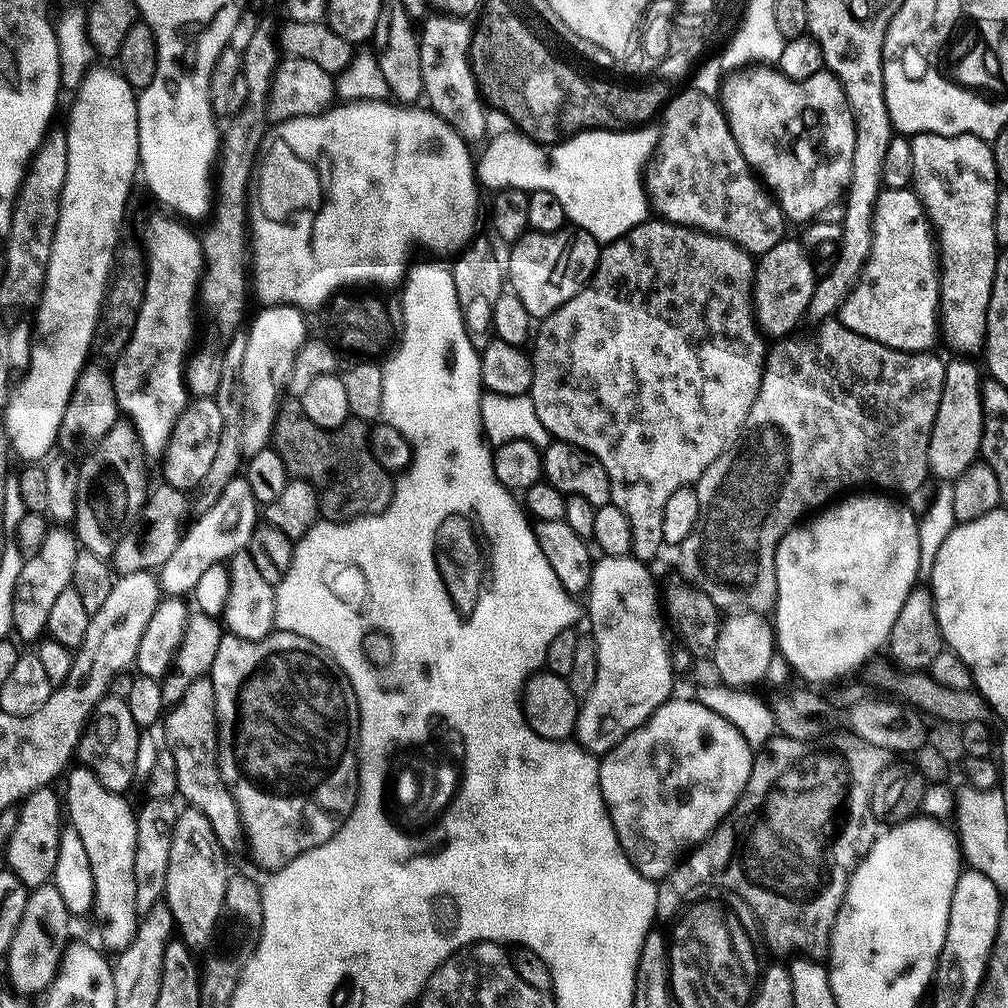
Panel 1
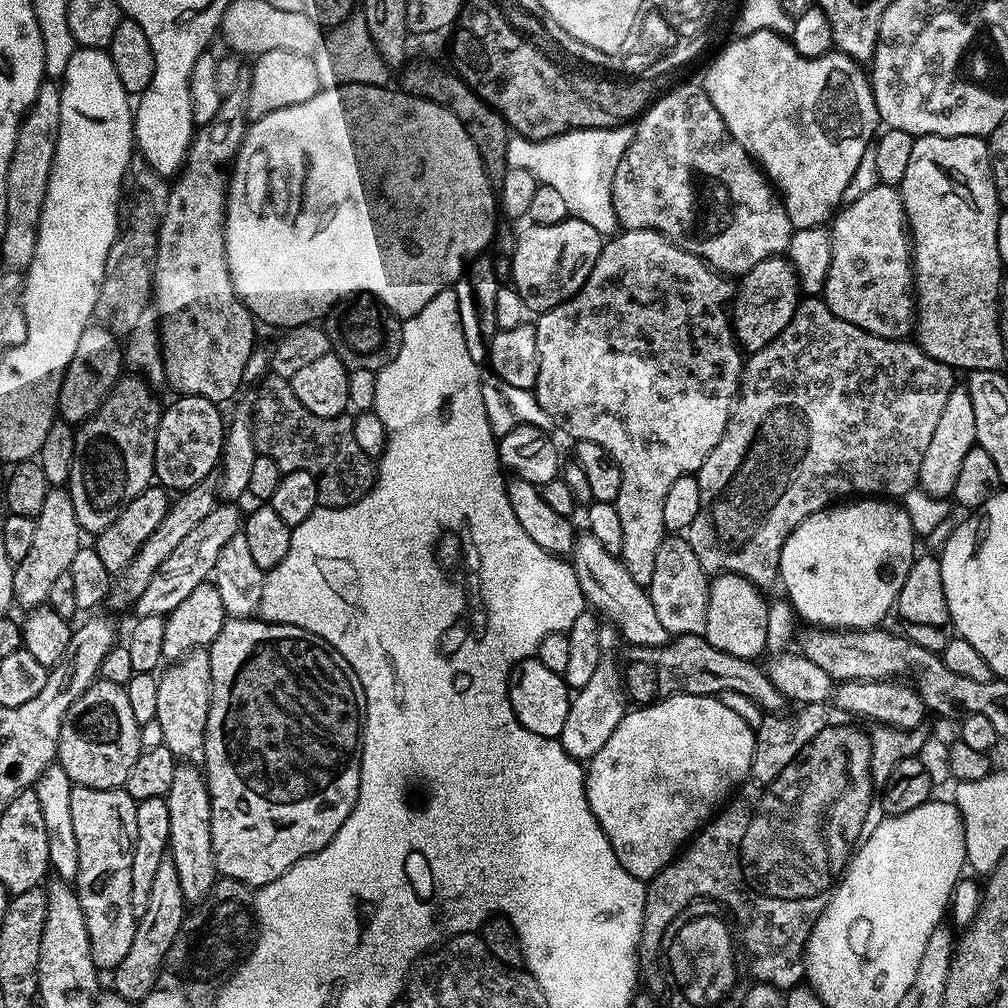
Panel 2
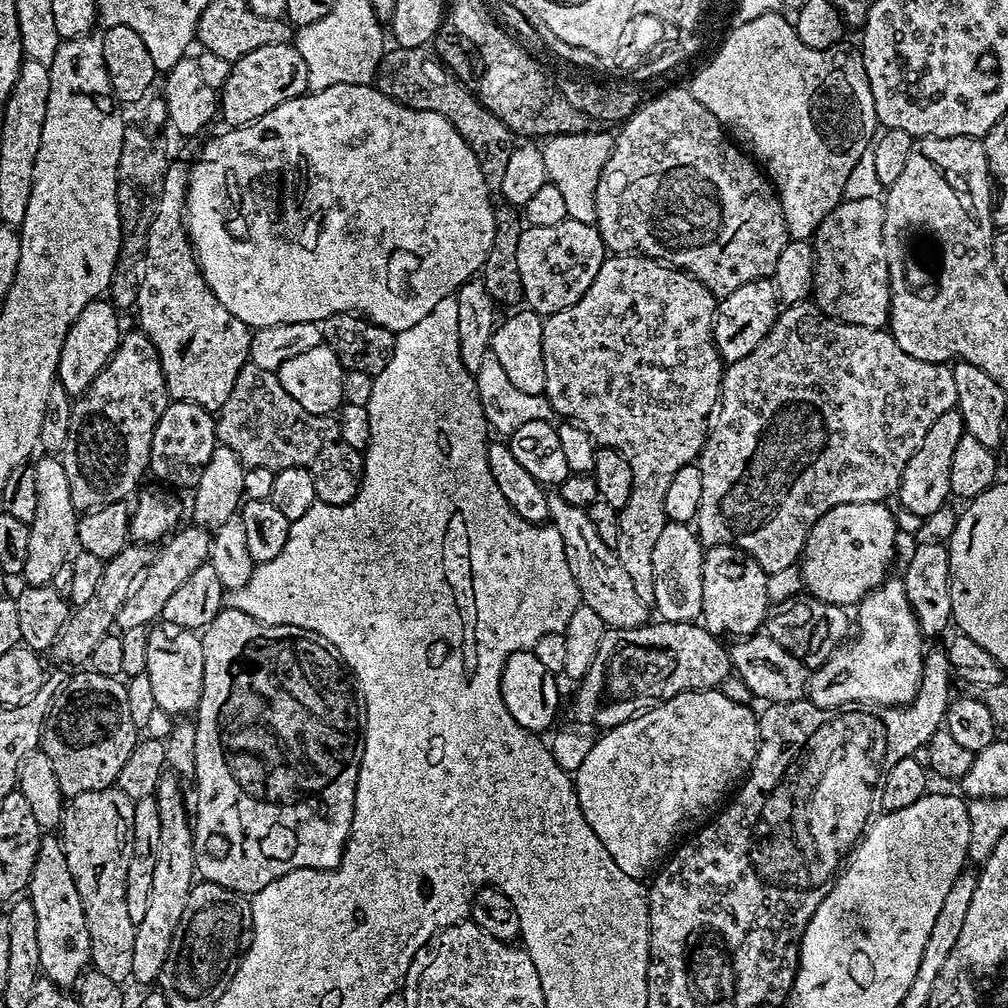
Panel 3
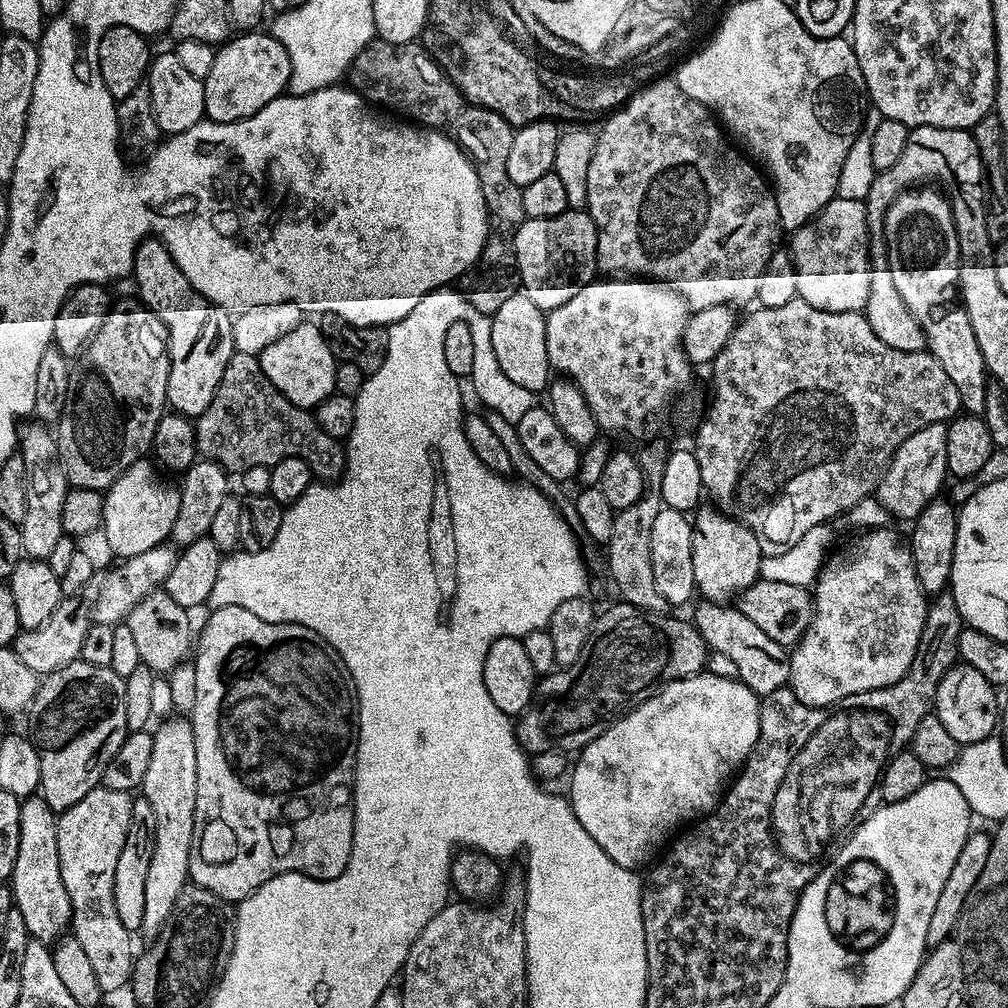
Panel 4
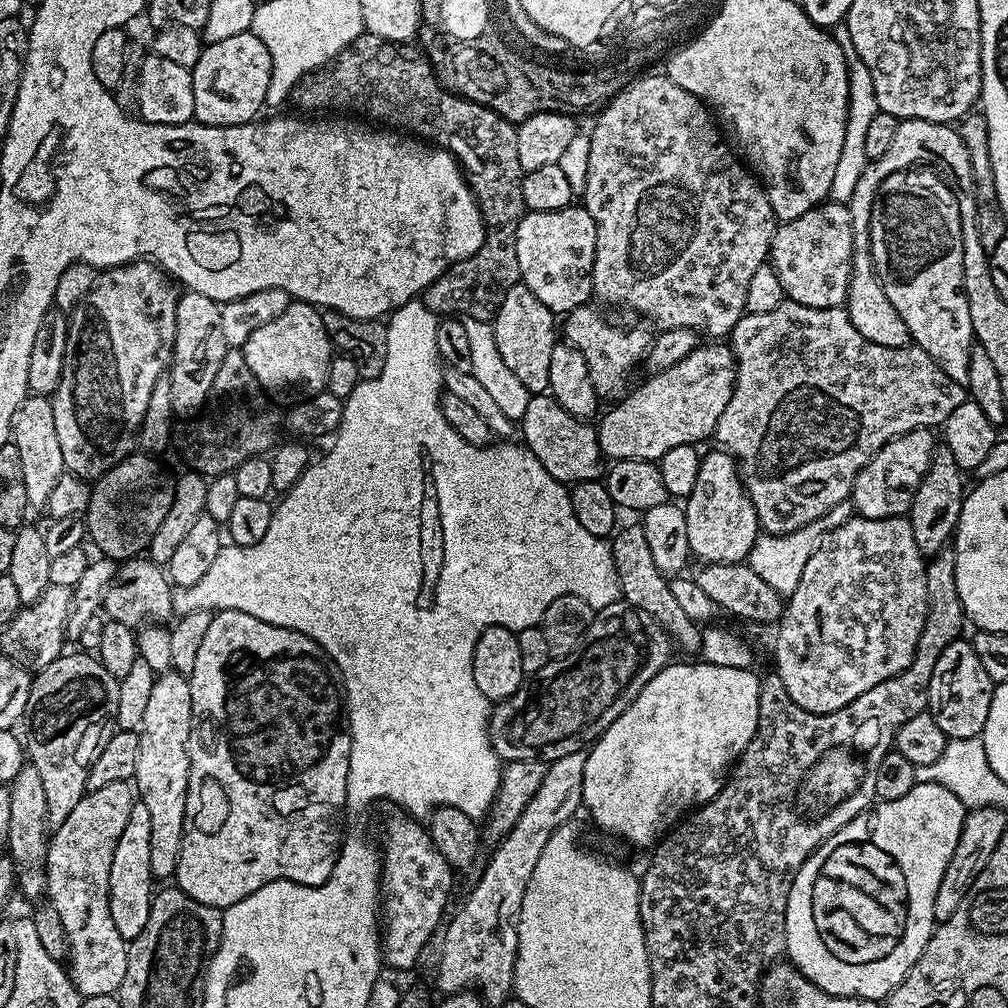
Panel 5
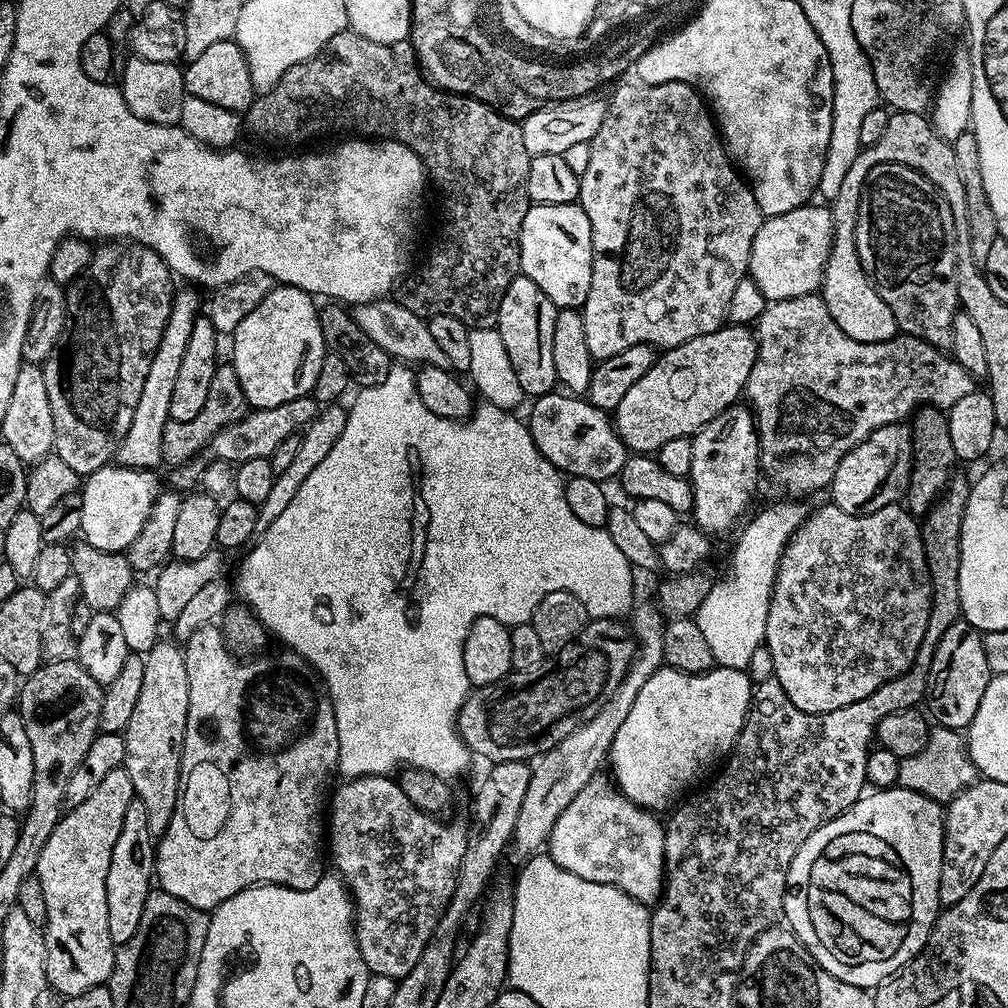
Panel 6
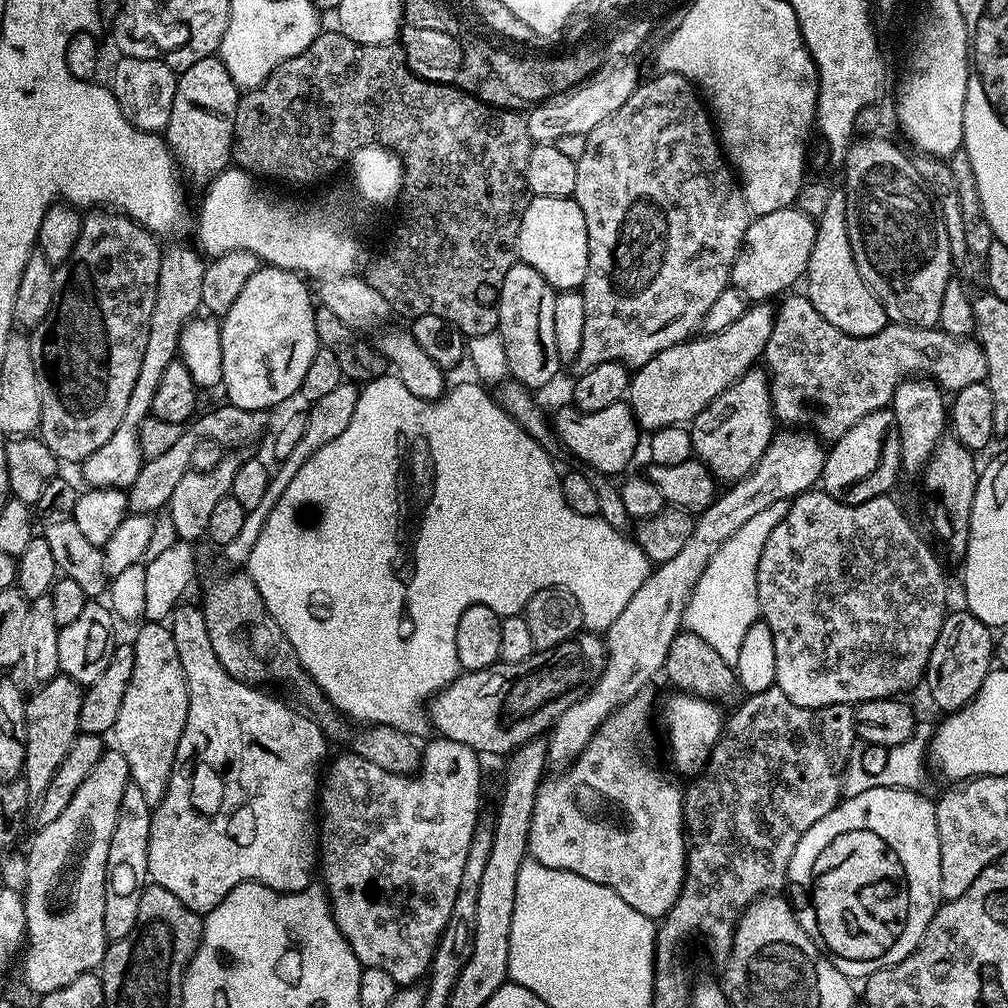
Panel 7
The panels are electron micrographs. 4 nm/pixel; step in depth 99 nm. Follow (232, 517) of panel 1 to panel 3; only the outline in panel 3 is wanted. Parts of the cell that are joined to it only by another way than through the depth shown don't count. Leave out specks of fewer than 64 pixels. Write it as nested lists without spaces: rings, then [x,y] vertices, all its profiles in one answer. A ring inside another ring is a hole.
[[[181,527],[163,541],[164,549],[155,553],[152,563],[144,569],[136,587],[133,588],[132,595],[118,610],[115,623],[117,629],[148,628],[153,622],[159,621],[162,617],[162,606],[166,606],[174,590],[178,590],[178,586],[182,586],[182,582],[186,582],[186,578],[190,578],[190,574],[198,566],[208,563],[208,551],[212,545],[209,529],[191,527]]]

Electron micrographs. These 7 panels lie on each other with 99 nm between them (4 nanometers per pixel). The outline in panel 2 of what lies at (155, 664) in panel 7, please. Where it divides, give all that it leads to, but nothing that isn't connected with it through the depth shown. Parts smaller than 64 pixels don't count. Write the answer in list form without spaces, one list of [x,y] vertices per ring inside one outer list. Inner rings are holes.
[[[166,858],[162,866],[158,866],[158,875],[154,878],[150,889],[150,902],[146,914],[142,914],[136,921],[134,943],[130,945],[130,954],[114,970],[116,984],[114,991],[122,998],[139,1002],[150,994],[156,985],[156,979],[165,971],[164,959],[168,951],[176,948],[176,940],[180,937],[180,928],[184,925],[186,915],[186,901],[182,894],[182,882],[178,882],[178,870],[174,870],[174,862]]]

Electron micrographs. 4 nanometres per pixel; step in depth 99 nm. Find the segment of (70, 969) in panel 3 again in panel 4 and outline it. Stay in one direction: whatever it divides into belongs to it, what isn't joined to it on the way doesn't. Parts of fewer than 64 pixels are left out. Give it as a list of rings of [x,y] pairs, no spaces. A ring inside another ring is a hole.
[[[33,794],[21,799],[18,858],[10,881],[13,905],[22,914],[22,922],[26,922],[29,937],[46,945],[65,935],[72,922],[70,896],[66,894],[66,886],[62,886],[62,866],[58,866],[57,819],[58,813],[50,810],[43,796]]]

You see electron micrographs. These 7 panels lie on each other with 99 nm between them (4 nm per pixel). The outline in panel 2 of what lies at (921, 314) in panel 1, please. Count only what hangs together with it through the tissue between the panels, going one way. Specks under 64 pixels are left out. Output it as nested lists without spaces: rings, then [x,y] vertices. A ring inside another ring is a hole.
[[[879,183],[874,186],[874,190],[862,194],[862,198],[858,198],[858,202],[844,204],[831,221],[830,235],[832,238],[832,257],[830,258],[830,270],[826,274],[826,286],[822,293],[825,306],[838,318],[842,318],[875,336],[890,338],[891,340],[903,340],[911,337],[914,332],[914,273],[910,255],[910,233],[906,227],[904,203],[900,201],[899,191],[893,185]]]

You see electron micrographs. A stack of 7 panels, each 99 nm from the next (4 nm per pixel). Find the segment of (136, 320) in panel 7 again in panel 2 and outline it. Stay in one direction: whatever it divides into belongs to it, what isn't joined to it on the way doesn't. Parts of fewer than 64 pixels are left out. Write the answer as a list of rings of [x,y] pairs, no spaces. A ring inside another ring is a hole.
[[[121,375],[98,411],[76,428],[74,462],[66,490],[85,533],[106,530],[116,513],[153,483],[155,434],[162,404],[151,391],[155,392],[143,376]]]

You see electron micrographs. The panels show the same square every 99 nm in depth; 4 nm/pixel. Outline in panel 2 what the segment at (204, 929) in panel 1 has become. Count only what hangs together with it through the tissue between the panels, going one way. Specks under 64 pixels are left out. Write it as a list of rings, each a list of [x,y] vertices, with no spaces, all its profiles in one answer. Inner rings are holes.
[[[177,763],[174,782],[164,797],[166,810],[170,810],[170,838],[168,851],[178,870],[178,882],[182,882],[182,894],[189,905],[195,906],[210,894],[218,879],[214,846],[210,834],[210,794],[208,782],[201,771],[190,763]]]

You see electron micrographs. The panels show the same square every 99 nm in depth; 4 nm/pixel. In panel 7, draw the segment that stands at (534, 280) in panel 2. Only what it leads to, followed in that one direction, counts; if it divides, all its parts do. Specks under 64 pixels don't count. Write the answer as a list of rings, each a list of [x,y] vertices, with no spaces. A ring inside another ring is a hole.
[[[532,196],[522,214],[518,256],[523,263],[538,270],[553,290],[571,292],[583,289],[588,269],[588,235],[586,218],[582,218],[582,210],[575,200],[567,196]]]

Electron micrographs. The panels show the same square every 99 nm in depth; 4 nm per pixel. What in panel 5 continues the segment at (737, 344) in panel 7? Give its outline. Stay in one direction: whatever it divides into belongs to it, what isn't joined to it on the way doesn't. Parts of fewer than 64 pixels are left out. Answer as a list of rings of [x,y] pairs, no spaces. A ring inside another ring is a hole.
[[[704,343],[686,354],[682,362],[670,366],[670,370],[649,375],[649,380],[637,383],[623,400],[613,403],[609,407],[612,409],[599,417],[596,437],[601,453],[609,461],[658,462],[662,454],[674,450],[674,446],[699,445],[700,440],[707,436],[709,439],[715,433],[718,418],[722,418],[722,410],[726,410],[726,402],[730,402],[733,393],[736,359],[727,343]]]

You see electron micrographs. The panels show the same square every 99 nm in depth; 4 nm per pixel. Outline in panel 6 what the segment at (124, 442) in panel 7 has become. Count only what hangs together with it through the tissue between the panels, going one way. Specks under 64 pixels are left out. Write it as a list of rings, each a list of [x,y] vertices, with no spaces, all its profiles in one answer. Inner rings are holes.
[[[184,286],[172,298],[170,318],[166,318],[166,330],[162,330],[162,338],[158,342],[158,350],[154,350],[154,358],[150,358],[150,371],[146,373],[146,382],[142,382],[142,394],[138,398],[138,406],[134,410],[134,418],[130,421],[130,430],[126,430],[126,438],[118,446],[114,457],[121,468],[139,468],[156,470],[162,464],[162,430],[166,430],[166,422],[170,414],[170,398],[173,397],[174,385],[178,370],[181,369],[182,358],[185,357],[189,345],[191,331],[194,330],[197,317],[202,312],[202,296],[195,287]]]

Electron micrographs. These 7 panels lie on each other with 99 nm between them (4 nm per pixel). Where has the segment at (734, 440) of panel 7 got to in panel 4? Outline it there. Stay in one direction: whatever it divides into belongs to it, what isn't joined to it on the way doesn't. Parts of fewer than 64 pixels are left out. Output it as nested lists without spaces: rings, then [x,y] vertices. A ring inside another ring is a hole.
[[[701,507],[692,520],[694,582],[697,593],[705,601],[727,605],[735,601],[755,580],[761,579],[762,553],[758,546],[758,538],[754,538],[754,534],[746,525],[739,524],[731,515],[715,507],[707,507]]]

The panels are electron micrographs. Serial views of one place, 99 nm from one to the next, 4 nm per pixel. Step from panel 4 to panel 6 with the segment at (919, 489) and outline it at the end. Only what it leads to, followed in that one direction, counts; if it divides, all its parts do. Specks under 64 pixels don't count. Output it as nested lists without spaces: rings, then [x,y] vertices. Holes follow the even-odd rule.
[[[904,422],[882,426],[838,462],[830,485],[831,503],[836,504],[838,510],[846,510],[846,514],[874,514],[874,510],[897,503],[907,493],[911,469],[911,427]]]

